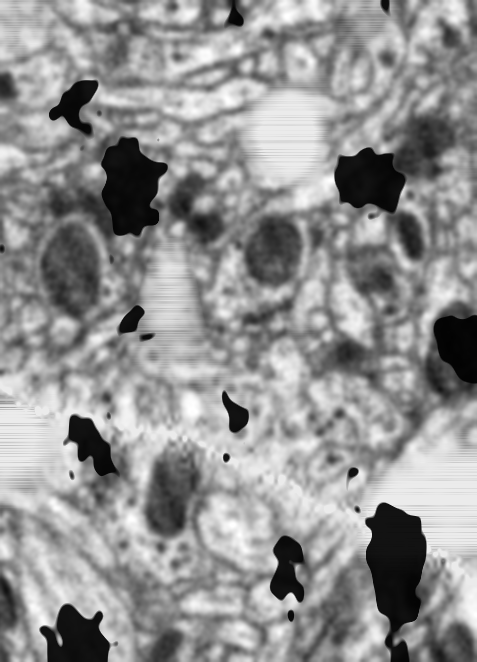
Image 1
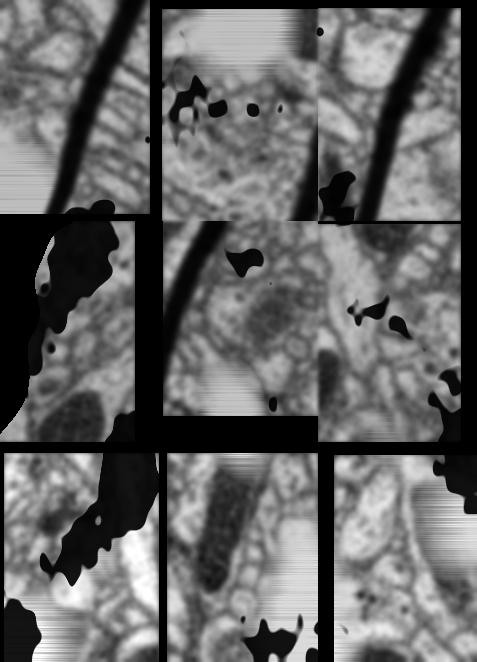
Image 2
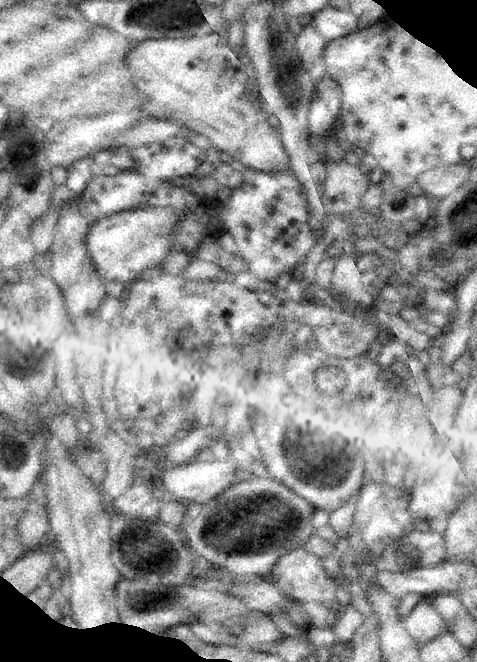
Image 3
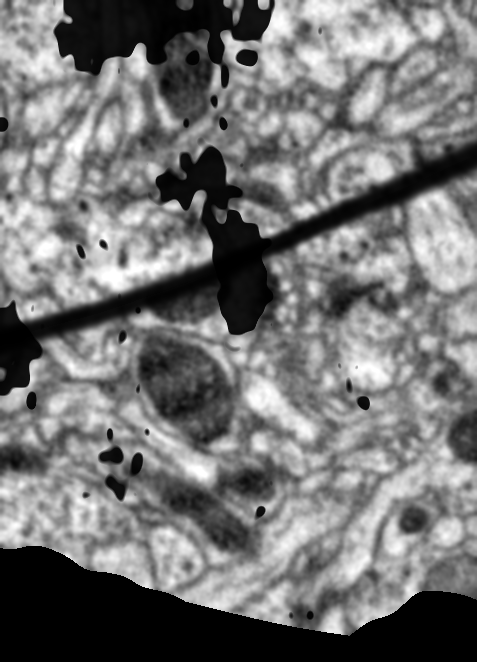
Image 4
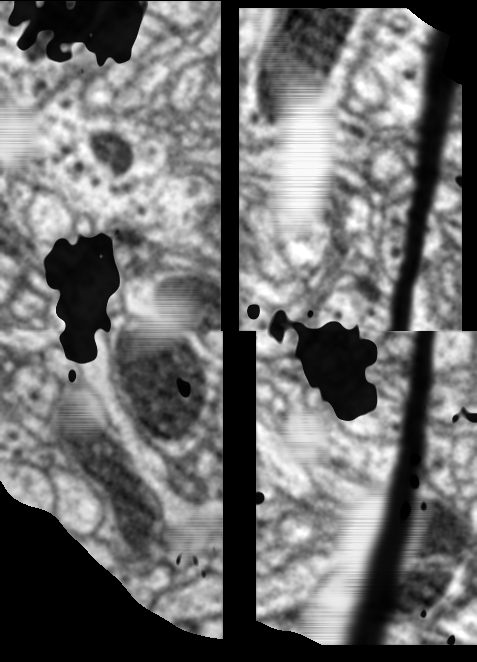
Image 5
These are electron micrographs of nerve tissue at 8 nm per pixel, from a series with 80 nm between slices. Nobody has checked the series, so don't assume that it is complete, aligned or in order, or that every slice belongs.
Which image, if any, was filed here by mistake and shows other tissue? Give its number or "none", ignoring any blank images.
none

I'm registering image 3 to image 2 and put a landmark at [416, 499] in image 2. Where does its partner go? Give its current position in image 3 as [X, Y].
[282, 108]

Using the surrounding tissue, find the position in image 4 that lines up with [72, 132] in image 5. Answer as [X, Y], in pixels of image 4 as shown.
[28, 232]

